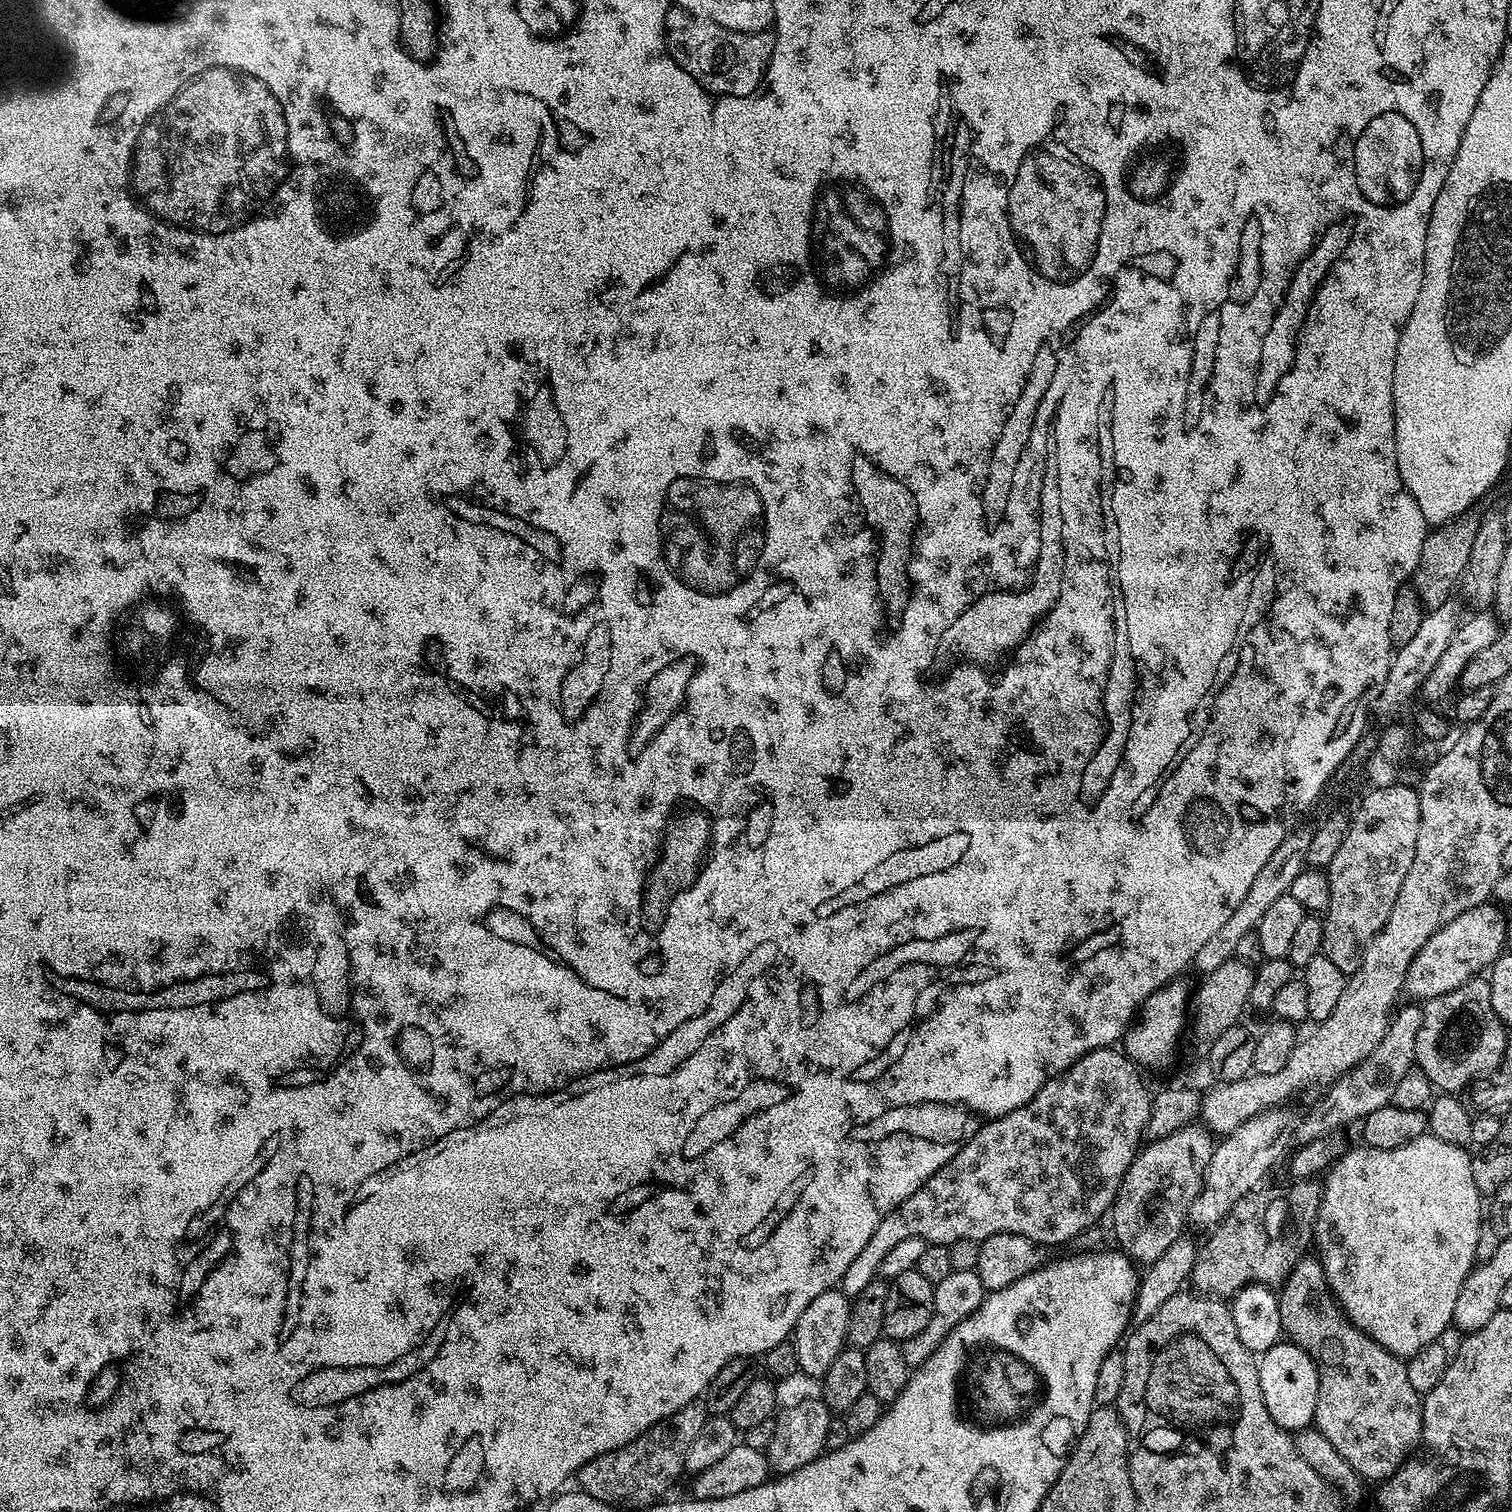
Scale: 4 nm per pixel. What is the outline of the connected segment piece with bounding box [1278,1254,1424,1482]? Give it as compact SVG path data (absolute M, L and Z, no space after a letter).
M1305 1254L1294 1266L1294 1270L1288 1272L1288 1277L1284 1279L1284 1283L1279 1285L1278 1295L1280 1298L1280 1313L1282 1314L1282 1326L1284 1327L1283 1335L1287 1337L1291 1343L1299 1346L1302 1350L1306 1350L1306 1354L1310 1354L1310 1358L1314 1362L1314 1366L1318 1370L1320 1377L1318 1378L1318 1402L1316 1403L1316 1418L1314 1427L1326 1436L1327 1441L1338 1450L1342 1458L1353 1467L1354 1471L1365 1481L1376 1480L1375 1482L1383 1482L1397 1472L1401 1464L1404 1463L1409 1455L1408 1448L1412 1448L1421 1443L1424 1434L1424 1406L1422 1403L1421 1393L1414 1390L1414 1386L1410 1386L1410 1378L1406 1378L1406 1363L1401 1357L1395 1356L1390 1350L1386 1350L1382 1346L1378 1346L1378 1342L1374 1342L1374 1338L1370 1338L1362 1330L1358 1330L1358 1326L1354 1326L1348 1321L1348 1316L1344 1309L1340 1307L1340 1303L1333 1296L1328 1279L1324 1273L1323 1266L1320 1265L1319 1259L1315 1255Z

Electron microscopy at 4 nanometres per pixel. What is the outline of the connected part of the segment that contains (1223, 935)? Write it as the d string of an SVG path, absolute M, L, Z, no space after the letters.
M1295 829L1288 834L1280 846L1275 848L1274 854L1270 856L1269 861L1262 866L1262 870L1254 878L1249 893L1239 903L1237 910L1234 910L1234 913L1226 920L1225 925L1209 941L1204 942L1201 950L1198 950L1198 953L1195 954L1192 966L1193 969L1196 968L1200 972L1199 975L1205 976L1213 973L1214 970L1218 970L1218 967L1222 966L1223 962L1233 959L1238 948L1239 939L1244 938L1246 933L1250 933L1255 929L1256 924L1261 920L1262 915L1266 914L1271 903L1287 895L1295 878L1298 878L1298 874L1305 871L1306 851L1309 850L1312 833L1311 829Z

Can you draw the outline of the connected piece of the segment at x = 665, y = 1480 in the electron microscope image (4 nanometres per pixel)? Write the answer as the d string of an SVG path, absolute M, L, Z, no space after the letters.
M703 1399L691 1400L674 1414L670 1414L662 1422L650 1426L634 1442L622 1446L605 1456L594 1458L580 1467L578 1473L578 1488L581 1492L593 1495L611 1506L617 1504L646 1504L657 1503L667 1497L672 1483L684 1472L686 1454L694 1438L702 1431L702 1426L708 1420L710 1413Z

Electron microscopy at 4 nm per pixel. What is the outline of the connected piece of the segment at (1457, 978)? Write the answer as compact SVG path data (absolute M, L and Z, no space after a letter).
M1492 902L1479 904L1454 918L1454 922L1442 926L1430 937L1426 946L1418 950L1414 962L1410 962L1410 970L1404 979L1404 992L1412 995L1409 997L1416 1002L1433 1000L1438 994L1446 994L1491 969L1492 963L1506 948L1506 916L1499 910Z

